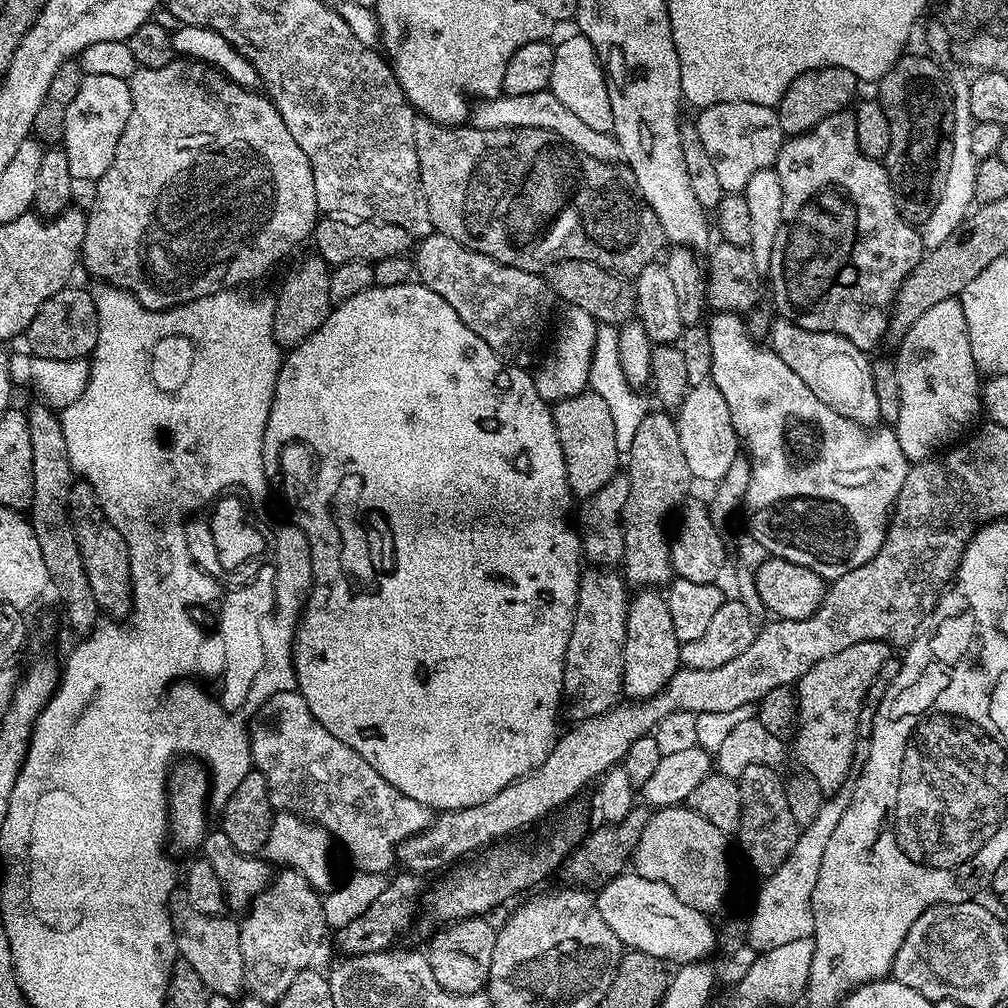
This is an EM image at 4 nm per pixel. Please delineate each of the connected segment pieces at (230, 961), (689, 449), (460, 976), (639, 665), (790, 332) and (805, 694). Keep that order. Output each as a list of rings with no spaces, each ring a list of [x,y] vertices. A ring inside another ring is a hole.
[[[180,890],[173,891],[170,911],[179,959],[194,966],[202,982],[206,982],[209,993],[217,992],[223,996],[239,997],[246,988],[239,923],[235,919],[228,920],[227,915],[211,916],[202,914],[202,910],[194,910],[194,906],[190,906],[188,897]]]
[[[711,382],[693,383],[688,389],[682,406],[675,417],[678,430],[678,442],[682,442],[682,454],[686,454],[686,466],[690,466],[693,477],[697,481],[712,480],[719,482],[730,470],[730,462],[738,459],[742,444],[734,430],[734,422],[730,418],[730,406]]]
[[[470,916],[466,920],[451,921],[426,947],[426,955],[430,962],[430,970],[434,970],[434,978],[442,990],[453,992],[459,996],[484,992],[488,987],[490,962],[494,954],[494,942],[497,929],[492,928],[488,918]]]
[[[656,590],[637,591],[628,601],[623,695],[629,701],[637,702],[648,700],[663,690],[682,666],[680,645],[680,640],[674,634],[674,622],[670,622],[667,599]]]
[[[776,318],[770,324],[770,347],[773,352],[810,386],[810,390],[830,410],[842,414],[850,422],[861,424],[863,428],[871,429],[879,425],[880,420],[880,392],[876,389],[876,376],[872,373],[872,364],[868,361],[869,353],[865,349],[854,346],[844,336],[833,332],[819,332],[818,330],[802,330],[794,322],[783,318]]]
[[[887,640],[854,642],[854,646],[846,646],[846,650],[839,654],[830,654],[830,658],[822,658],[822,662],[810,666],[810,670],[806,670],[794,685],[796,737],[792,740],[792,756],[825,793],[834,793],[848,780],[848,771],[856,756],[858,718],[862,714],[864,699],[889,654]]]

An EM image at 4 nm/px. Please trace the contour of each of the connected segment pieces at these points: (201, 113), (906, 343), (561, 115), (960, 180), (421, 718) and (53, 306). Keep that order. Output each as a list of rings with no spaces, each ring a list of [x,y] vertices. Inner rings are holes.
[[[174,58],[166,66],[157,68],[137,67],[128,85],[132,95],[130,118],[126,122],[126,130],[122,130],[122,138],[118,138],[110,170],[106,170],[106,174],[95,181],[96,197],[92,200],[92,209],[86,212],[88,225],[84,235],[82,264],[88,267],[90,275],[101,276],[104,279],[101,281],[111,287],[131,292],[144,308],[174,308],[177,304],[189,304],[198,298],[227,292],[240,286],[236,284],[244,284],[247,280],[256,280],[266,275],[283,256],[290,255],[307,236],[309,239],[315,233],[318,202],[314,198],[314,174],[310,170],[310,162],[306,154],[302,154],[302,146],[298,146],[290,130],[286,130],[282,114],[278,114],[267,95],[235,84],[229,76],[212,65],[191,58]]]
[[[959,299],[930,306],[910,326],[898,348],[896,388],[900,391],[900,417],[894,423],[894,431],[902,454],[910,462],[919,462],[959,441],[973,427],[972,419],[982,412],[982,376],[970,350],[966,314]]]
[[[550,90],[522,96],[501,94],[495,100],[485,100],[477,105],[477,108],[473,107],[470,112],[471,127],[550,130],[559,140],[563,140],[583,156],[605,162],[616,162],[621,159],[620,147],[611,132],[593,130],[592,127],[586,126],[586,122],[579,120],[571,110],[566,110],[566,106],[562,106],[562,102],[558,102],[558,98]]]
[[[966,79],[951,85],[952,115],[950,117],[950,136],[952,132],[952,161],[948,164],[948,173],[944,176],[944,189],[939,189],[936,196],[936,208],[930,218],[922,226],[922,239],[925,249],[931,250],[942,246],[942,242],[949,240],[959,230],[960,225],[968,219],[977,203],[974,194],[974,174],[976,173],[977,158],[970,150],[970,134],[976,124],[976,117],[970,106],[971,83]]]
[[[409,282],[398,286],[375,286],[362,290],[362,294],[354,294],[354,298],[346,298],[346,302],[335,305],[326,322],[310,338],[306,338],[298,347],[291,349],[283,357],[280,373],[276,379],[276,393],[270,406],[270,414],[264,431],[264,473],[269,485],[284,499],[286,507],[292,511],[291,523],[304,531],[312,555],[312,579],[298,627],[294,633],[292,646],[292,667],[296,669],[296,688],[301,698],[310,706],[310,714],[326,726],[338,742],[346,742],[354,754],[366,758],[390,786],[394,786],[406,798],[414,798],[414,802],[422,802],[426,807],[440,812],[453,812],[466,806],[478,806],[478,802],[486,802],[486,798],[494,798],[498,790],[510,786],[520,776],[530,774],[550,754],[556,732],[556,711],[561,711],[564,695],[564,663],[566,662],[566,646],[570,646],[570,634],[574,630],[574,618],[578,606],[578,586],[582,575],[582,553],[580,537],[577,529],[568,521],[568,507],[574,503],[574,497],[566,478],[566,462],[562,458],[562,446],[558,442],[558,430],[554,426],[552,408],[549,401],[538,394],[536,382],[531,371],[520,366],[509,366],[501,360],[499,354],[490,350],[458,314],[454,314],[454,306],[446,302],[446,298],[438,298],[434,290],[425,284]]]
[[[69,286],[46,298],[38,314],[34,314],[34,322],[30,322],[27,340],[27,351],[33,356],[55,360],[83,360],[91,357],[98,342],[98,314],[93,293],[84,288]]]

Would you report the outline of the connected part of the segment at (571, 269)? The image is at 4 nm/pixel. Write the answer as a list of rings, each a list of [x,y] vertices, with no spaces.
[[[584,259],[557,261],[552,267],[548,281],[553,295],[563,303],[586,310],[597,323],[607,327],[618,328],[633,319],[637,311],[635,287],[625,277]]]

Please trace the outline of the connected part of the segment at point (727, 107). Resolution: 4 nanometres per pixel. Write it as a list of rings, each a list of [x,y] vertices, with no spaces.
[[[722,102],[699,109],[697,116],[700,117],[695,117],[694,123],[698,130],[698,138],[702,138],[702,146],[706,149],[706,155],[710,157],[710,163],[718,174],[718,182],[722,182],[725,194],[743,193],[746,182],[750,182],[754,174],[775,165],[786,139],[780,125],[780,113],[776,108],[767,108],[754,102]]]

